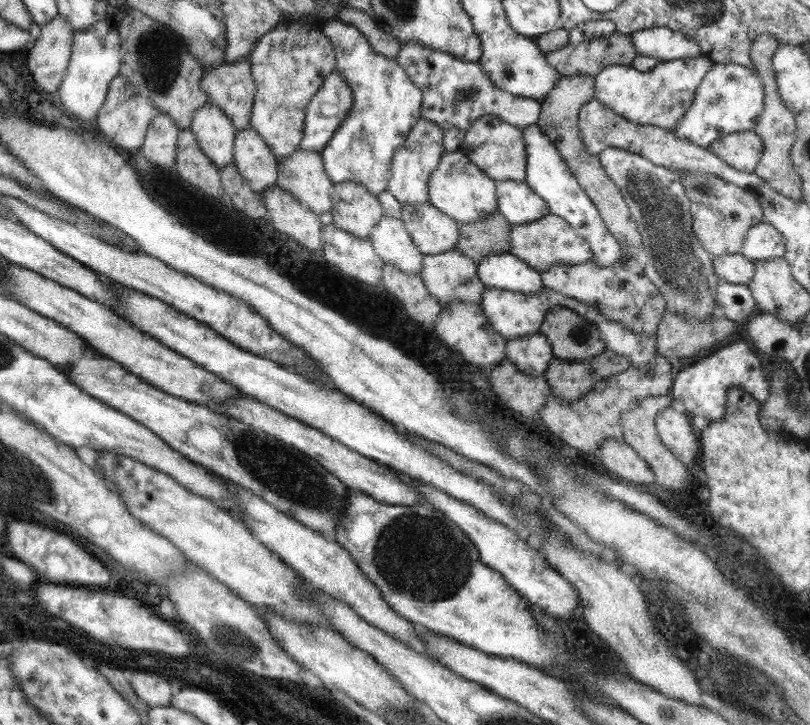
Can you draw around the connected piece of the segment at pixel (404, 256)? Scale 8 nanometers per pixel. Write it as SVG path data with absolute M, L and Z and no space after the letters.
M383 215L368 239L384 263L406 273L419 275L424 255L418 251L400 218Z

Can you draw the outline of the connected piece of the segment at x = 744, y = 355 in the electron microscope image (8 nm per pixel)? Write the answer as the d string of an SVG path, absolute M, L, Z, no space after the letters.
M737 340L689 368L676 370L670 395L673 401L684 404L690 417L699 414L710 422L724 418L727 390L731 386L750 393L760 404L764 404L769 396L769 383L770 378L762 368L758 352L752 351L746 341Z

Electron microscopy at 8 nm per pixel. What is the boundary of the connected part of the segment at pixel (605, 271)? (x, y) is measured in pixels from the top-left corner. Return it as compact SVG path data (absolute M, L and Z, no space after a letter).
M622 258L612 267L598 267L592 260L572 267L558 265L541 274L543 286L570 299L598 309L606 320L619 322L634 334L656 336L663 312L670 308L652 281L644 273L644 266L634 259Z

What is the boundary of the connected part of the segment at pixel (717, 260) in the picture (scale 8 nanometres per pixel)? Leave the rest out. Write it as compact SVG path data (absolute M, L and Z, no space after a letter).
M742 254L712 257L714 274L730 284L747 285L754 277L754 263Z

